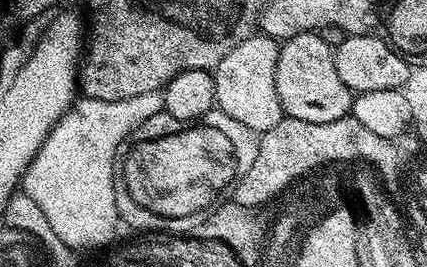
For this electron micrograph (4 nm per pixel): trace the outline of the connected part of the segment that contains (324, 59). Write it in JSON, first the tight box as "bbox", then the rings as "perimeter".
{"bbox":[275,33,354,123],"perimeter":[[[300,33],[291,39],[280,42],[281,50],[275,67],[275,87],[279,91],[279,103],[284,116],[304,119],[306,123],[332,123],[335,119],[350,116],[354,92],[343,83],[333,58],[334,46],[323,43],[316,33]]]}

